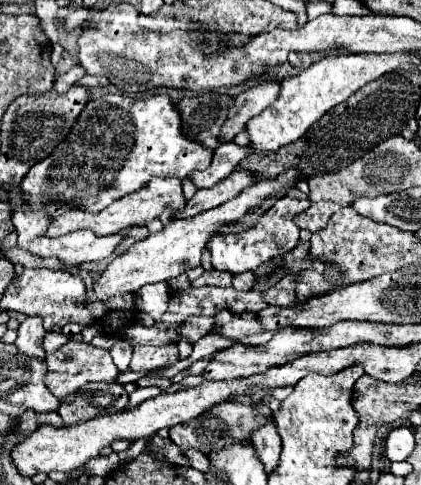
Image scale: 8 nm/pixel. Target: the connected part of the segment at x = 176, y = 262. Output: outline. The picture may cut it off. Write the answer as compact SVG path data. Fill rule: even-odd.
M286 171L284 175L276 177L276 179L266 179L262 183L254 183L250 187L246 187L246 191L242 191L242 195L230 199L228 203L224 203L218 209L210 209L204 211L202 215L196 215L194 219L176 219L164 225L164 229L160 233L150 233L146 239L136 241L134 245L128 247L126 253L118 255L108 267L106 271L100 275L100 279L92 285L92 295L86 293L82 301L78 301L80 305L90 305L94 301L106 303L112 295L124 295L124 293L138 293L140 287L148 285L148 283L160 283L160 281L170 281L174 277L178 277L180 273L194 269L200 265L200 255L206 247L206 243L212 239L214 233L220 231L222 225L240 219L242 215L250 213L254 207L258 207L258 203L262 203L262 199L268 199L270 195L274 195L276 191L296 183L300 177L300 171Z

